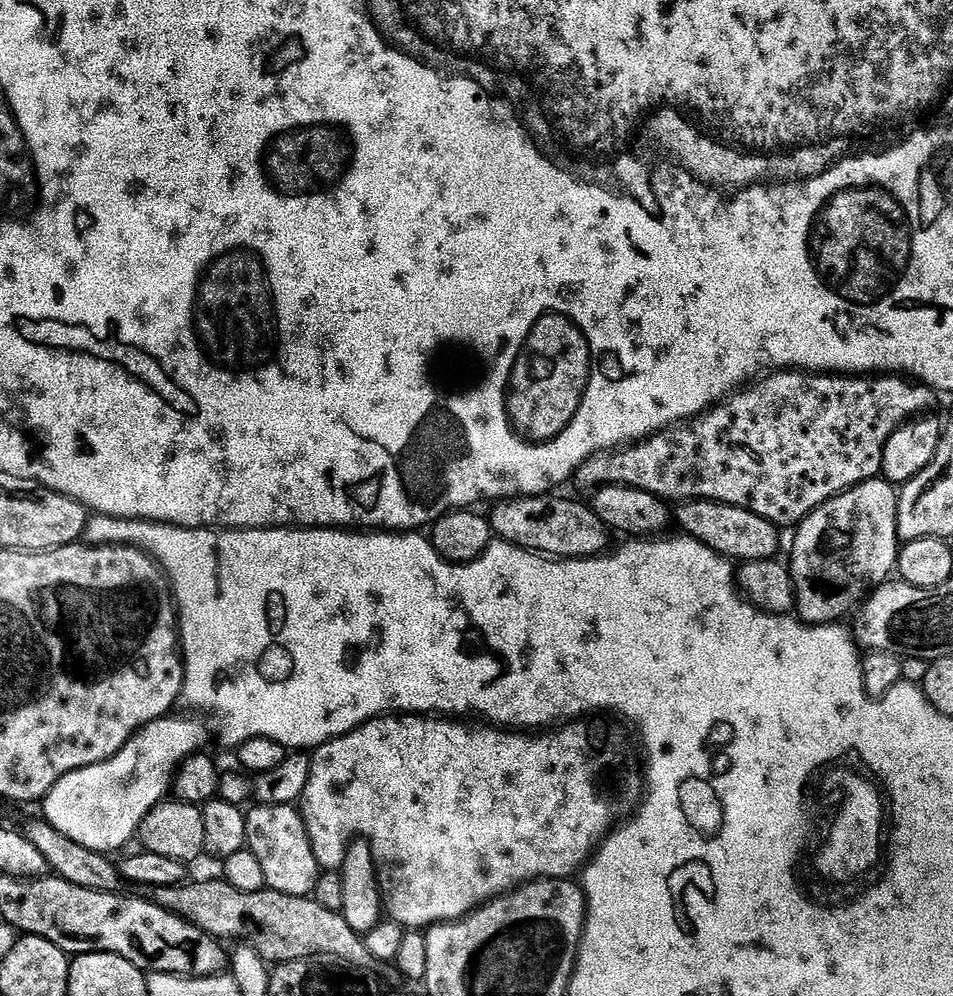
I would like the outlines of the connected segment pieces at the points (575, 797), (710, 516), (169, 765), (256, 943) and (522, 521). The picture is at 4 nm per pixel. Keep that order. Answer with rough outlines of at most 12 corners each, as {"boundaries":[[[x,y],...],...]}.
{"boundaries":[[[389,714],[311,753],[321,869],[405,930],[579,873],[642,803],[608,724]],[[681,500],[674,524],[733,562],[771,560],[777,524],[736,504]],[[151,720],[42,801],[92,851],[133,843],[208,728]],[[227,880],[153,889],[156,904],[269,964],[377,960],[342,912]],[[545,493],[499,501],[505,543],[555,559],[606,552],[587,503]]]}

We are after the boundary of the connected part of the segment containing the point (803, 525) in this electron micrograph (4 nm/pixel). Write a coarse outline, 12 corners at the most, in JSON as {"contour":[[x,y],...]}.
{"contour":[[897,487],[832,496],[797,525],[801,623],[835,623],[895,571]]}

